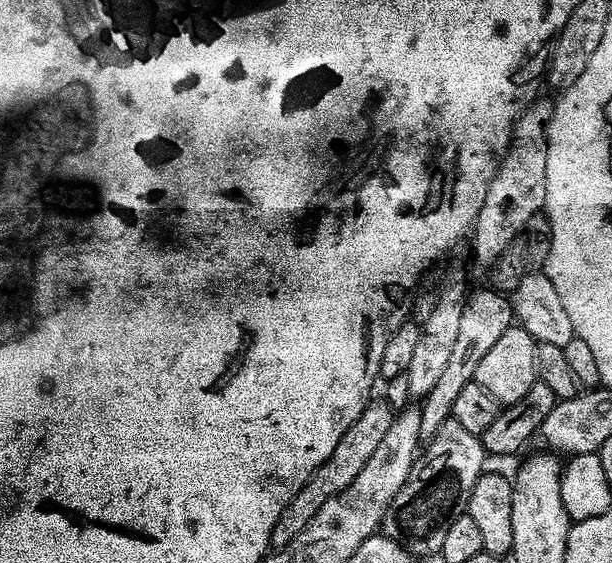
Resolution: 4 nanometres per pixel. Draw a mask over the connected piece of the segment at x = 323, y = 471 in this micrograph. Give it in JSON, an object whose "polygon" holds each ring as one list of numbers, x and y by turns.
{"polygon":[[383,401,368,402,361,417,357,417,357,421,353,421,353,425,343,434,341,441,337,441,337,449,333,449,331,456,311,474,311,480,291,500,290,510,293,512,301,510,302,507,309,506,308,508,310,508,316,501,322,501,328,499,330,495,341,493,341,489,350,485,353,477,357,477,357,473,361,473,361,469,365,469,365,461,369,461,369,457,373,457,373,452,377,450,377,445,381,445,385,433,389,433,392,418,393,411,387,403]]}

